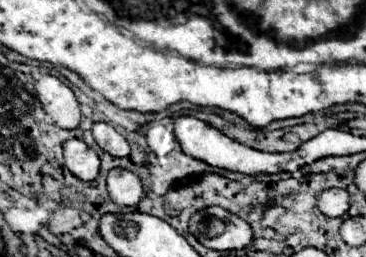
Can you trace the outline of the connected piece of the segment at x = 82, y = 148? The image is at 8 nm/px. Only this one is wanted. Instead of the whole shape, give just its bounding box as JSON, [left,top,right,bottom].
[63,138,99,180]

